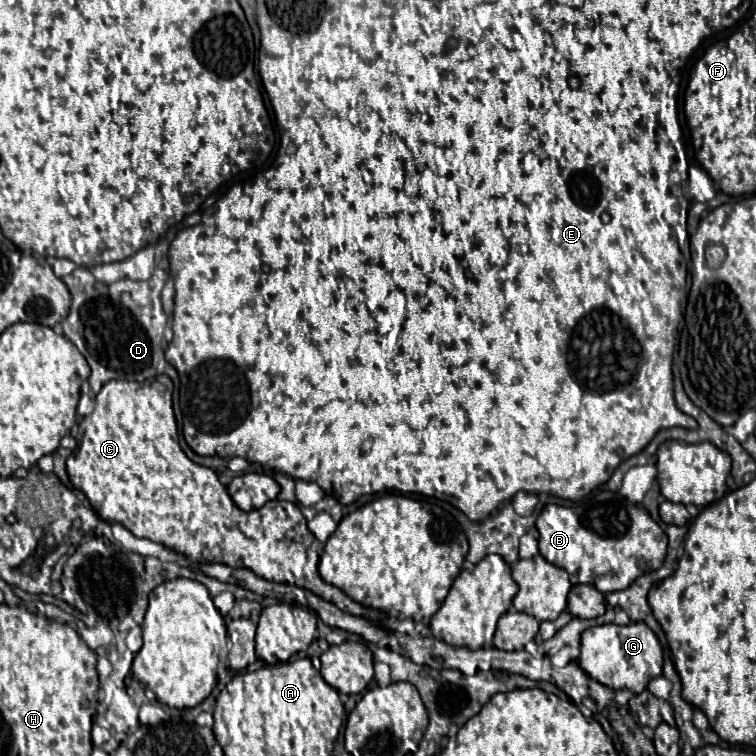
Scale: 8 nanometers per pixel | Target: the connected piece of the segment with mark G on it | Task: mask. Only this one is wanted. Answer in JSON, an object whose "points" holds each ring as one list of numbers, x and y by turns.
{"points":[[631,622,627,626,601,624,587,628,581,634,581,670,611,690,627,688,635,694,643,692,647,688,647,682,662,674,663,662,661,644,651,628,643,622]]}

